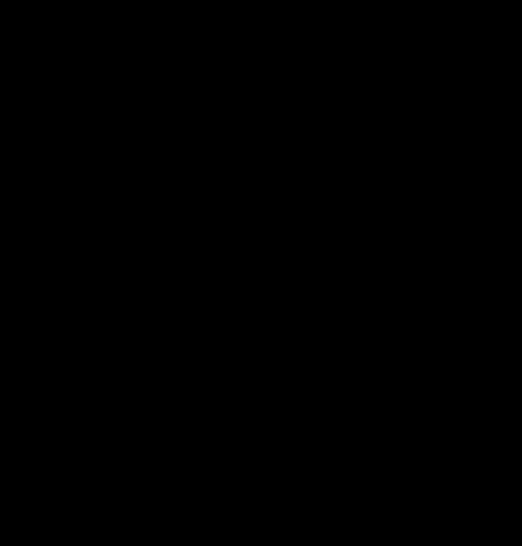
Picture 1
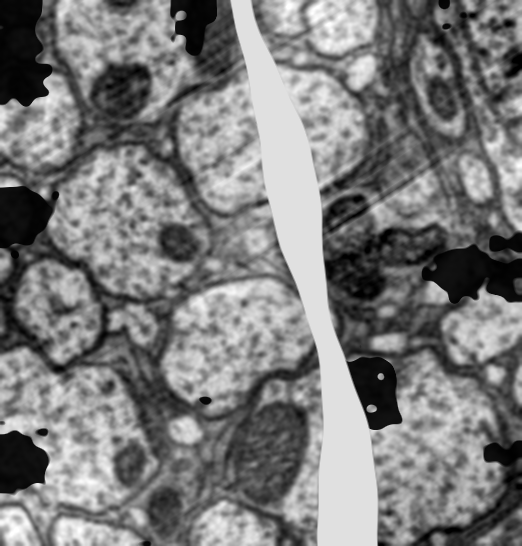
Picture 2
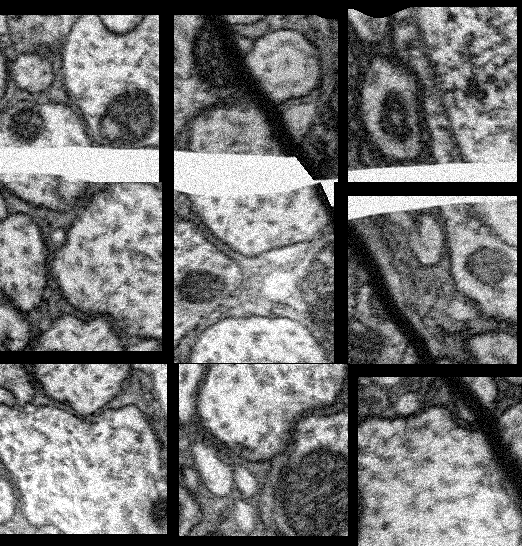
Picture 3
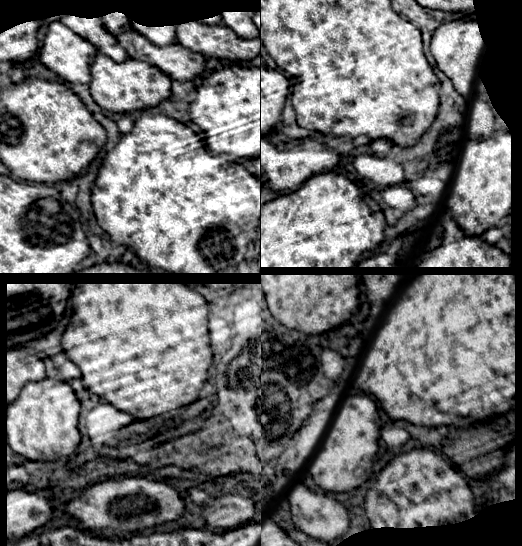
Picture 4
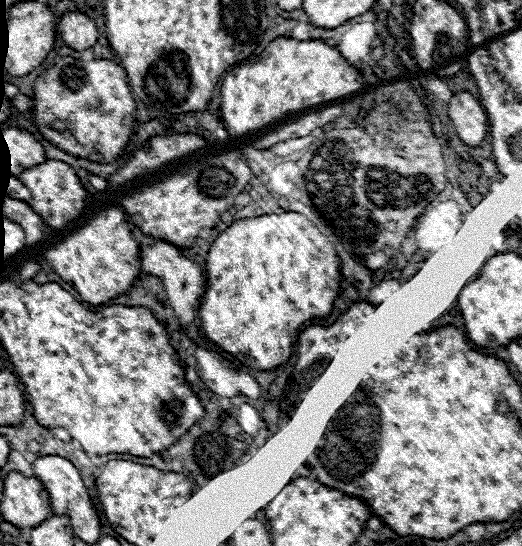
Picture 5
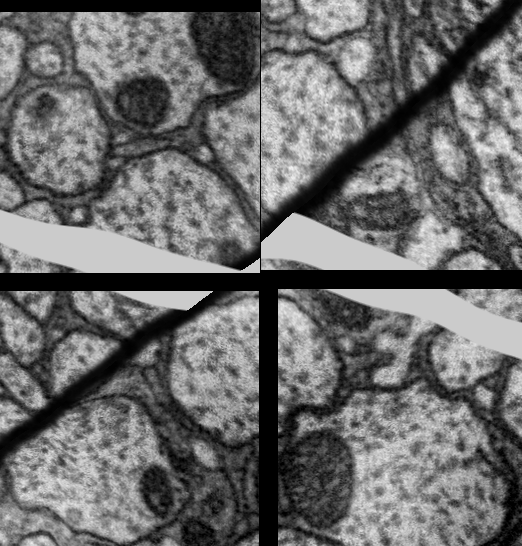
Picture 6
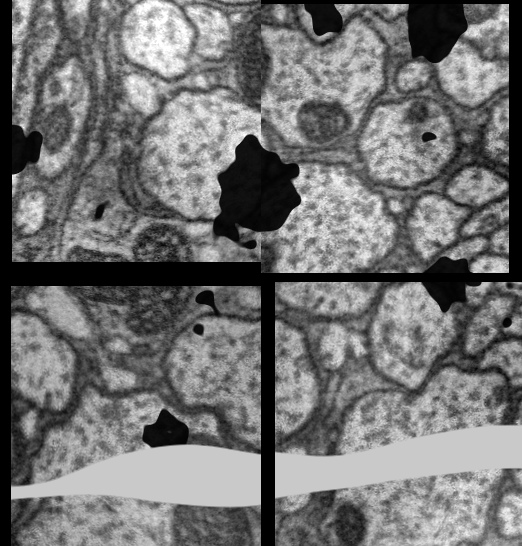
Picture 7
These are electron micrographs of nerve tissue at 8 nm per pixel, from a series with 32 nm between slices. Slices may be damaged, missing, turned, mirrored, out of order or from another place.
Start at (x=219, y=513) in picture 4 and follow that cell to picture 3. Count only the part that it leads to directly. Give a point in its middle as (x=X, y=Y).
(x=427, y=241)

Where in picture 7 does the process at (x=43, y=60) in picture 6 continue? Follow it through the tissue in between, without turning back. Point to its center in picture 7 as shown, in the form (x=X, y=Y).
(x=413, y=76)

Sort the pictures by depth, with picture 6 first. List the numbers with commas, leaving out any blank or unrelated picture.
6, 7, 2, 5, 3, 4

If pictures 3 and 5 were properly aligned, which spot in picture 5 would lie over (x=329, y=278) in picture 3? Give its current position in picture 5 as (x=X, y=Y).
(x=330, y=172)

